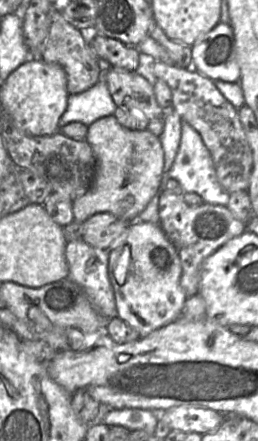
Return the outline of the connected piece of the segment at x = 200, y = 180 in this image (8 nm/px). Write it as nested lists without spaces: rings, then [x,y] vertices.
[[[182,121],[181,141],[168,177],[178,181],[184,192],[196,193],[205,203],[227,206],[230,194],[219,184],[212,156],[200,134],[187,122]]]

